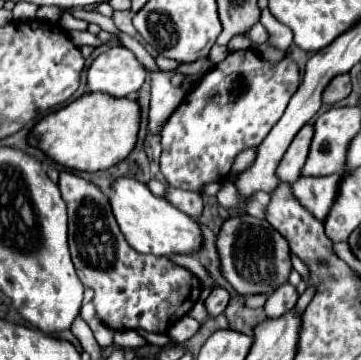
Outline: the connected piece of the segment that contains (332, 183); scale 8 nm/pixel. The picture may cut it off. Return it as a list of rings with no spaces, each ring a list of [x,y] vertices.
[[[330,174],[330,176],[320,176],[320,178],[298,178],[290,186],[292,186],[294,198],[302,206],[306,206],[306,210],[318,222],[324,222],[338,194],[340,174]]]

